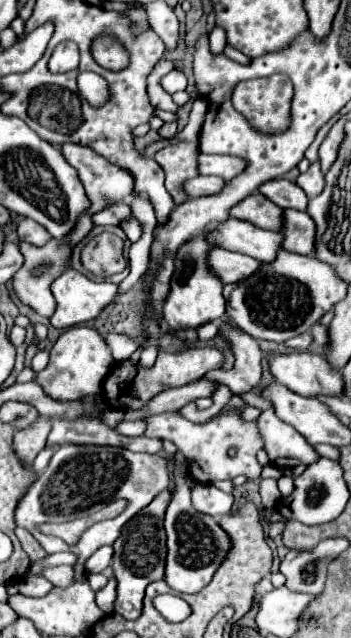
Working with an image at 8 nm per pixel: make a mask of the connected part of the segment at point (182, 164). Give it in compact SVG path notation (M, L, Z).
M179 143L179 145L163 147L155 153L157 163L163 167L167 175L165 187L173 195L175 203L183 203L187 199L185 193L181 193L181 183L199 175L197 155L199 155L197 143Z

